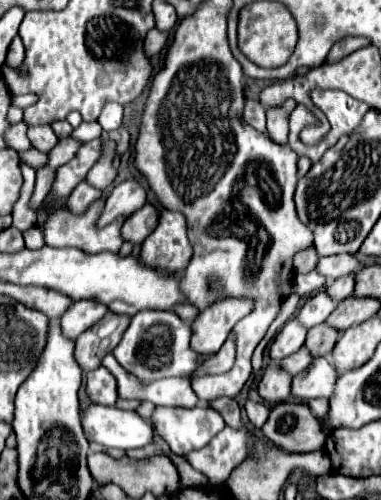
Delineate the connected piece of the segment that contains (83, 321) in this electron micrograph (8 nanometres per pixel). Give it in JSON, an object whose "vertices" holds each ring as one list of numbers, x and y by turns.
{"vertices":[[82,299,74,301,66,313,60,317,60,325,66,337,76,339,80,333,90,329,96,321,100,321,106,315,108,307,104,303,92,301,92,299]]}

